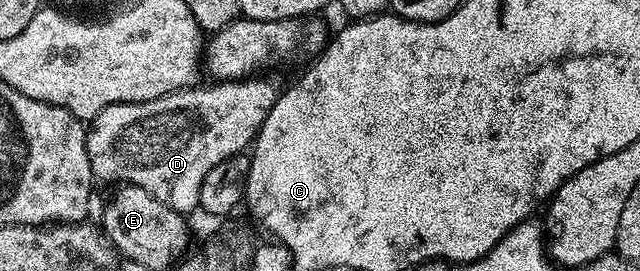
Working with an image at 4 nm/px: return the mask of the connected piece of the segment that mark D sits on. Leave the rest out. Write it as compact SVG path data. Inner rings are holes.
M261 75L209 84L213 85L202 84L180 89L178 93L169 93L154 101L130 101L127 105L112 105L104 109L93 118L85 135L94 178L98 182L117 181L143 187L143 191L182 215L196 210L201 204L199 191L203 187L203 179L207 179L207 171L223 163L223 159L245 153L252 146L279 96L276 83L264 81Z

